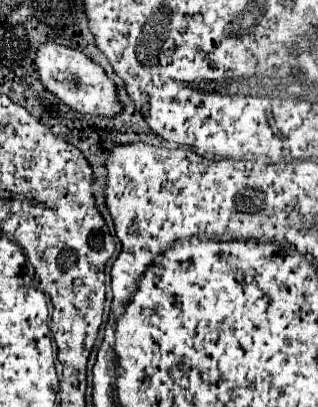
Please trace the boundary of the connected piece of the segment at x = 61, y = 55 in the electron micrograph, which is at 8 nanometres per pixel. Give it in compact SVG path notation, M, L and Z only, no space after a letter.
M41 43L37 47L35 67L39 73L39 79L47 91L51 91L61 103L67 107L79 111L79 113L91 113L91 115L117 115L121 113L121 103L115 95L113 81L105 75L103 67L93 63L87 55L83 55L79 49L71 49L59 43Z

